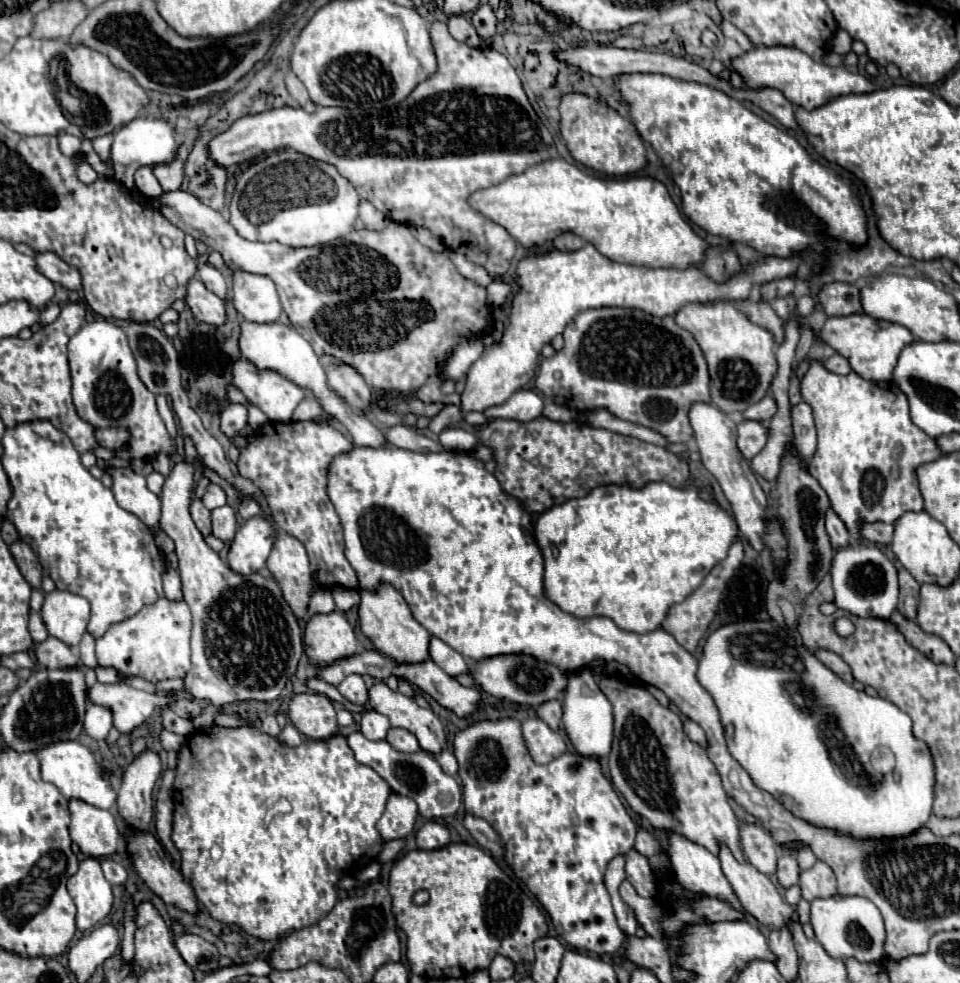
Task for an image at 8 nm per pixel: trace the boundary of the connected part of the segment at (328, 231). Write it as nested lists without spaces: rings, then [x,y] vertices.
[[[289,148],[269,154],[243,172],[229,206],[229,222],[247,240],[303,248],[329,244],[349,234],[357,218],[357,206],[359,194],[335,166]]]

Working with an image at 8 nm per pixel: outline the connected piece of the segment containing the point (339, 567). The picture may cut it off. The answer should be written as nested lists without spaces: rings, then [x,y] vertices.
[[[267,422],[265,428],[255,430],[255,438],[247,442],[247,446],[239,446],[239,474],[243,478],[249,478],[257,488],[265,492],[269,510],[273,514],[273,520],[279,530],[285,530],[289,536],[297,536],[301,544],[305,544],[309,564],[313,564],[313,588],[311,594],[315,594],[319,588],[347,588],[347,590],[359,590],[357,574],[353,572],[351,564],[347,562],[343,554],[343,534],[339,516],[335,516],[335,508],[331,506],[331,500],[327,496],[327,472],[329,464],[335,456],[351,452],[355,444],[335,430],[327,422],[285,422],[285,424],[273,424]]]

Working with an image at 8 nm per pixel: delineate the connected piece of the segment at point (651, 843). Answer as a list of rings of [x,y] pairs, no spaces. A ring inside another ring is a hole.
[[[639,830],[639,832],[637,832],[635,850],[637,850],[639,854],[645,854],[645,856],[653,856],[653,854],[661,852],[659,842],[657,842],[657,840],[655,840],[655,836],[653,836],[653,834],[649,834],[647,830]]]

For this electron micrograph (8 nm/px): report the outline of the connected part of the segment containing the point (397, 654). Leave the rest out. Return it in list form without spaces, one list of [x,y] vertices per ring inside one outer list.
[[[381,584],[377,592],[361,590],[361,604],[359,604],[359,620],[363,634],[375,644],[375,648],[389,656],[395,662],[401,664],[421,664],[427,662],[429,656],[429,632],[413,620],[413,614],[409,612],[409,604],[405,604],[405,598],[389,584]]]

